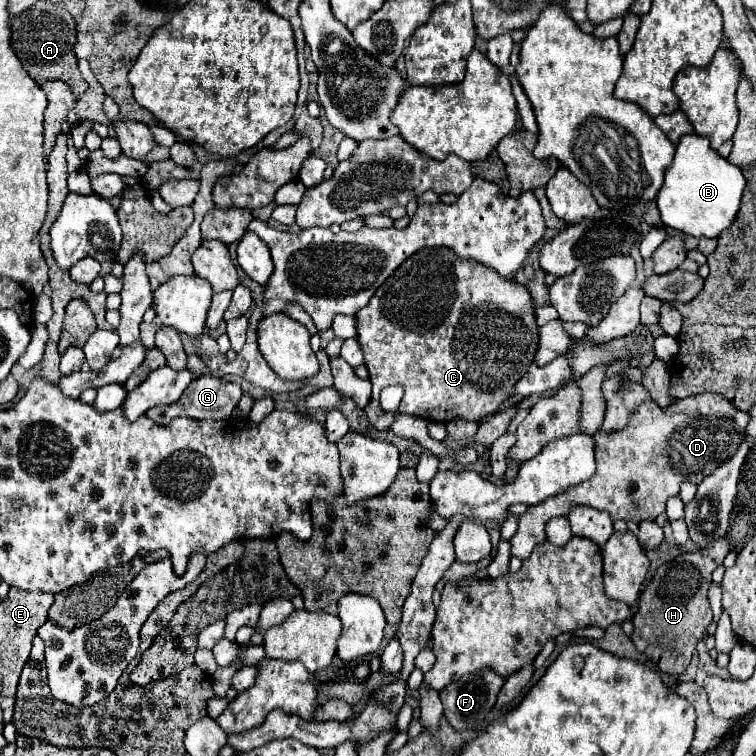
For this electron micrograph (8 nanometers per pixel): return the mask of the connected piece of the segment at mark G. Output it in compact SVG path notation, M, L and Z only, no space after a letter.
M201 374L197 376L189 386L187 390L183 392L183 396L175 402L175 404L169 404L169 406L157 406L157 408L151 408L147 412L147 416L161 424L161 426L167 426L171 420L179 418L179 416L185 416L185 418L215 418L215 420L225 420L231 416L233 408L237 406L237 402L241 400L241 386L235 384L235 382L227 382L223 380L221 376L217 374Z

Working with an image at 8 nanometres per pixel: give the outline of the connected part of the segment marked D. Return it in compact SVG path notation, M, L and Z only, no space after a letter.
M697 394L687 396L681 400L675 400L667 408L657 406L653 400L645 400L637 406L637 410L629 416L629 422L623 430L617 432L597 432L593 436L595 440L595 456L597 456L597 472L593 478L585 480L583 484L577 484L569 488L569 492L561 492L557 496L547 498L541 504L529 506L525 514L519 516L519 528L515 536L509 540L511 544L511 556L525 560L535 546L543 544L547 540L545 526L555 516L569 516L573 506L591 506L595 510L607 512L611 520L625 520L641 524L643 520L655 520L661 512L665 512L665 502L669 496L679 494L681 482L693 482L699 484L717 464L723 464L733 452L737 452L741 440L745 438L745 428L749 422L749 414L733 408L725 398L719 394Z

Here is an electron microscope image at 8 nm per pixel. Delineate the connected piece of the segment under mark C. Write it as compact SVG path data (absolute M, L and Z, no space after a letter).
M425 248L417 254L413 254L409 260L405 260L395 270L395 274L389 276L389 280L385 280L385 284L381 284L377 288L377 292L367 302L367 306L363 306L355 314L355 320L357 320L357 340L363 350L365 366L369 370L369 380L373 384L373 396L371 396L371 402L365 406L365 414L377 430L389 430L389 426L393 422L393 412L385 412L379 404L379 392L385 386L393 386L393 384L399 384L405 390L401 404L399 404L399 412L413 414L413 416L419 416L423 420L433 420L433 422L449 422L453 418L467 418L467 420L479 422L483 416L489 416L489 412L497 412L499 406L509 398L513 384L525 374L525 368L529 368L533 364L533 352L537 352L539 326L535 324L533 300L531 300L527 288L521 284L513 284L513 280L497 276L497 272L493 272L491 268L481 268L479 264L473 264L467 260L457 260L457 254L449 252L449 248Z

